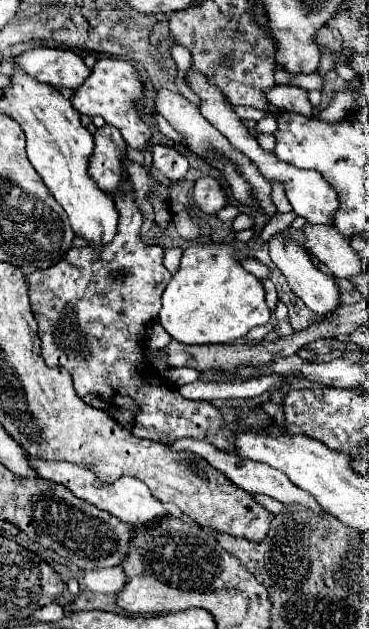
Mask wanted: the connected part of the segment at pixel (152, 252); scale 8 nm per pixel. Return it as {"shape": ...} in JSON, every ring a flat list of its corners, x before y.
{"shape":[[126,183,124,191,116,193,114,199,116,199,114,205,120,213,120,221,118,221,118,233,108,245,82,247,82,249,72,247,64,255,64,259,54,267,26,275,28,295,38,323,38,335,42,339,42,359,46,361,48,367,62,367,72,375,78,397,92,393,102,397,106,403,114,401,118,403,120,409,128,409,136,421,132,433,140,439,174,443,176,439,192,437,214,445,218,451,236,453,238,449,234,445,234,431,226,425,222,413,210,401,190,401,182,397,174,387,168,387,164,381,160,381,158,371,146,357,144,351,146,325,158,317,158,311,162,307,162,293,172,275,162,263,164,247,146,245,140,239,142,215,134,203,132,183]]}

